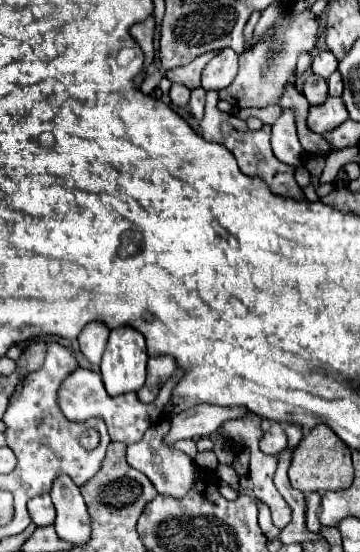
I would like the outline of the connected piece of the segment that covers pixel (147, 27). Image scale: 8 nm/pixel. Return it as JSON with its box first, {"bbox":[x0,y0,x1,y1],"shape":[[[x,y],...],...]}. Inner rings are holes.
{"bbox":[131,17,155,65],"shape":[[[149,17],[147,21],[143,21],[141,25],[135,25],[131,29],[131,35],[135,37],[135,41],[141,45],[143,53],[145,53],[145,65],[149,65],[153,61],[153,29],[155,29],[153,17]]]}

